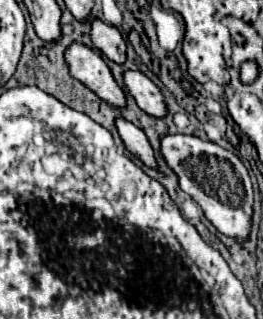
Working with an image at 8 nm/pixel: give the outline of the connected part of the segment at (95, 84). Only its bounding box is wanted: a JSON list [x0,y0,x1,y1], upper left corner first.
[66,43,128,109]

